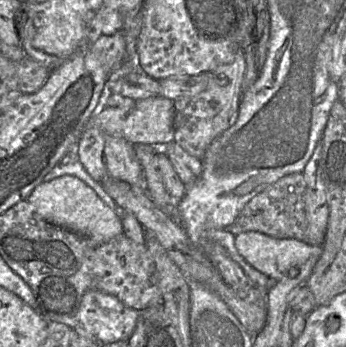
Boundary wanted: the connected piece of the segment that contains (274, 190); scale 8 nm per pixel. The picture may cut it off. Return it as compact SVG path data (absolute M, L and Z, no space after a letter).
M302 173L283 176L278 181L255 195L243 208L231 225L231 232L256 231L274 238L292 238L306 243L308 221L306 217L304 195L306 183Z

